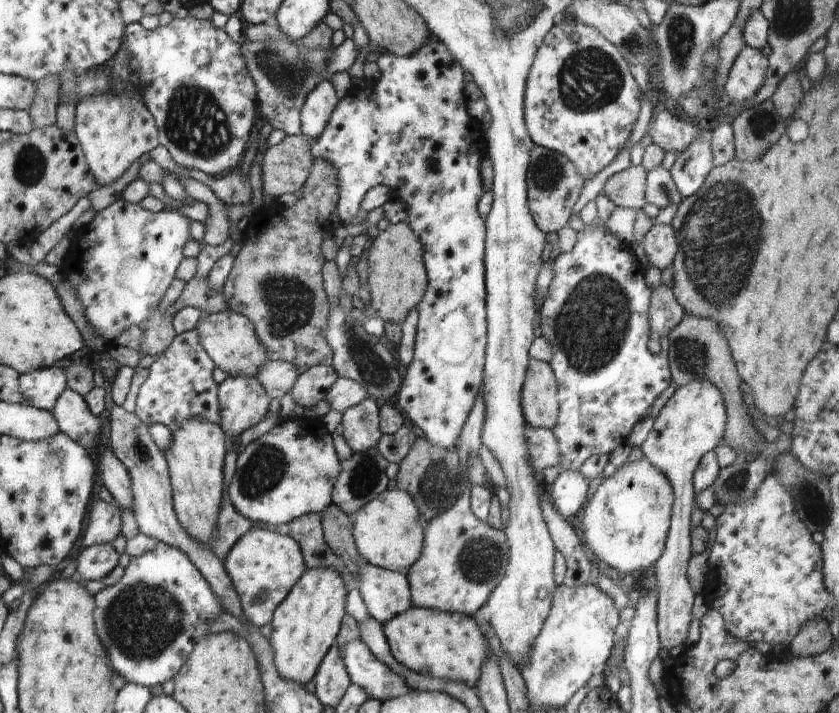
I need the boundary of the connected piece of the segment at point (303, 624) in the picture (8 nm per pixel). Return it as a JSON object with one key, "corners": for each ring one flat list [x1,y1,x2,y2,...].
{"corners":[[334,567,307,568,288,596,273,612,272,633,269,637,274,651,274,662,279,675,305,686,314,678,328,650,336,644,342,619,346,612,349,589]]}

